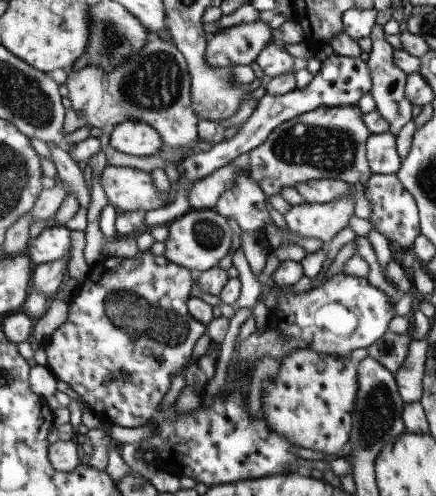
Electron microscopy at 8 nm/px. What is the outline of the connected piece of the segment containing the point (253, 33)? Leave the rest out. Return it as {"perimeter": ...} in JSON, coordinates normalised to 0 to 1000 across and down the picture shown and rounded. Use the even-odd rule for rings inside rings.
{"perimeter":[[[599,40],[514,56],[495,71],[482,73],[475,125],[489,137],[587,125],[599,103],[628,79],[626,60]]]}

